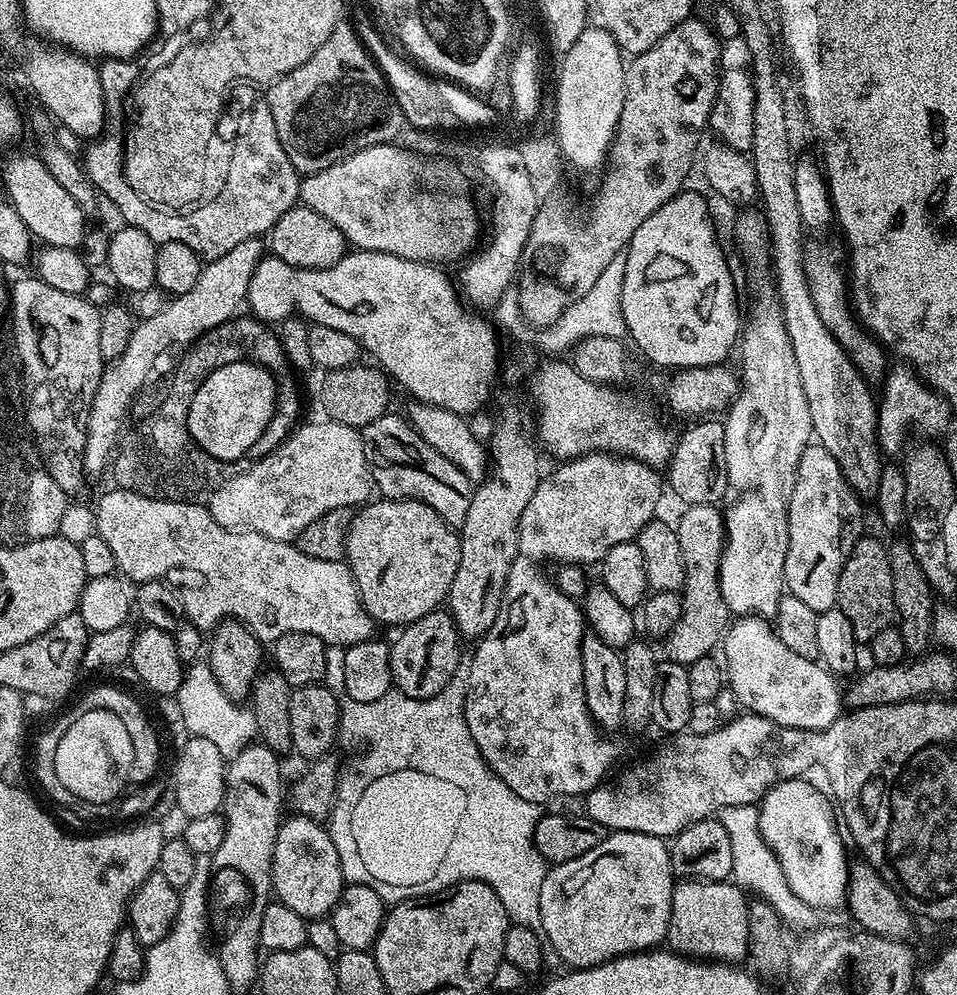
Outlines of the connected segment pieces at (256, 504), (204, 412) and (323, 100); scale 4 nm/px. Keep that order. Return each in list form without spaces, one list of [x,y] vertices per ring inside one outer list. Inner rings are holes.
[[[324,418],[321,421],[321,424],[301,423],[273,452],[259,457],[254,463],[254,470],[247,476],[235,473],[219,489],[219,495],[206,503],[214,522],[232,532],[260,532],[266,538],[292,542],[302,534],[302,530],[306,530],[306,526],[310,526],[310,522],[322,518],[322,514],[363,505],[373,495],[374,485],[360,433],[336,420]]]
[[[239,360],[230,366],[222,366],[207,376],[188,407],[188,429],[194,442],[207,454],[223,461],[240,461],[251,453],[251,446],[258,442],[259,435],[266,430],[272,415],[270,408],[276,408],[276,379],[272,373],[251,360]]]
[[[351,23],[336,24],[330,38],[309,60],[282,79],[273,80],[266,92],[266,107],[274,118],[278,142],[301,174],[326,170],[358,150],[391,144],[406,128],[399,99]]]

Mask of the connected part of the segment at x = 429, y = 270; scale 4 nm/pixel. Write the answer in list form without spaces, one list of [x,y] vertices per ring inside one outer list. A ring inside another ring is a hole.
[[[352,250],[343,256],[342,259],[329,268],[322,269],[308,269],[295,268],[293,265],[288,265],[273,254],[265,255],[254,270],[254,274],[250,278],[248,286],[248,298],[246,301],[251,315],[258,320],[265,322],[279,322],[288,316],[295,316],[299,314],[303,319],[312,324],[321,324],[322,326],[330,326],[330,330],[338,330],[342,334],[350,334],[350,338],[354,338],[359,342],[361,349],[365,353],[368,352],[373,356],[375,363],[393,381],[396,380],[405,388],[406,391],[412,395],[415,401],[421,404],[433,404],[439,408],[445,408],[451,412],[458,412],[461,414],[469,414],[468,412],[476,412],[488,400],[488,395],[492,392],[492,383],[498,380],[498,373],[501,371],[502,363],[500,364],[500,340],[496,337],[498,335],[497,329],[494,327],[491,319],[483,320],[483,315],[477,314],[475,311],[469,310],[466,307],[465,301],[462,299],[457,285],[448,281],[448,276],[439,267],[433,266],[428,262],[421,262],[419,260],[407,260],[406,258],[398,258],[394,254],[386,254],[385,252],[366,252],[363,250]]]

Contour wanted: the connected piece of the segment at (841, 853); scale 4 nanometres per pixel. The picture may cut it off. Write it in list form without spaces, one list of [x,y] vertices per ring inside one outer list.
[[[803,777],[783,780],[782,783],[773,784],[759,801],[759,832],[763,840],[770,846],[772,853],[778,858],[779,865],[786,877],[790,890],[802,902],[817,910],[824,908],[838,908],[845,905],[848,894],[848,873],[850,860],[846,858],[844,844],[838,832],[840,826],[838,818],[831,804],[823,794],[812,784],[806,782]]]

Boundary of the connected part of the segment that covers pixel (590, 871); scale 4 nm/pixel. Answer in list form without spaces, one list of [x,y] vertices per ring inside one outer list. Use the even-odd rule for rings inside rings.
[[[612,832],[582,858],[553,864],[542,882],[539,931],[543,939],[572,970],[593,968],[619,956],[646,952],[663,945],[668,938],[674,873],[669,845],[661,837],[641,832]]]

